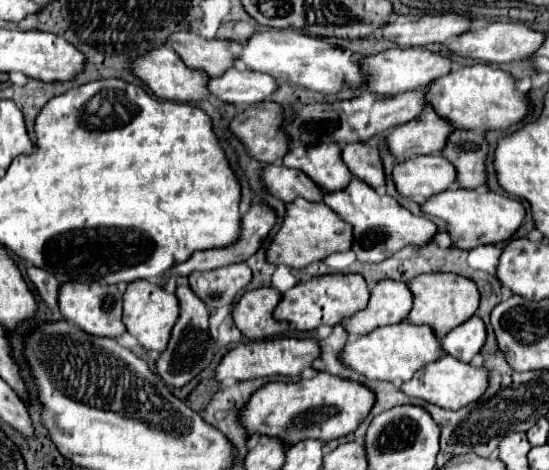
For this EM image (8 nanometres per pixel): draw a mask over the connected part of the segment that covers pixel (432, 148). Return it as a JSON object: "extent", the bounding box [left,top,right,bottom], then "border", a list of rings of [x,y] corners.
{"extent":[385,109,455,159],"border":[[[427,109],[425,115],[403,123],[385,135],[389,151],[401,159],[411,159],[417,155],[441,155],[447,145],[449,135],[455,127],[449,119]]]}

